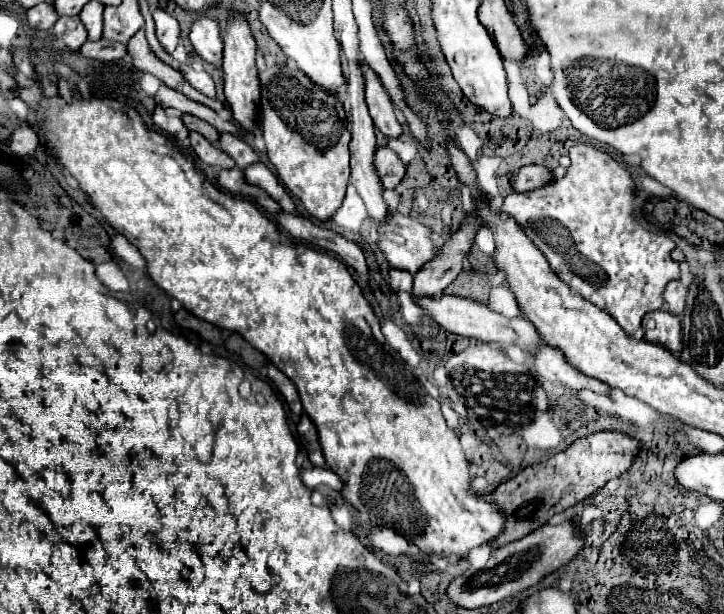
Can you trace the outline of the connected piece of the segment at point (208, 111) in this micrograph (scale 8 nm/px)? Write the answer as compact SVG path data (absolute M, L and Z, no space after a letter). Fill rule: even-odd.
M160 86L158 92L154 94L154 100L156 100L156 106L162 106L162 108L174 108L182 114L192 114L196 118L202 118L206 120L208 124L212 124L216 130L220 132L230 132L230 134L238 134L236 126L232 122L226 122L222 120L212 108L204 106L204 104L198 104L186 96L182 96L180 92L174 92L172 88L166 88L166 86Z

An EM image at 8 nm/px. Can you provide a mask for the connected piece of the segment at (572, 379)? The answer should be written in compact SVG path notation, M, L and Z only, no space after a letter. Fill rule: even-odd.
M540 344L538 350L528 356L528 364L532 364L536 368L536 372L540 376L544 376L546 380L552 382L562 382L572 390L582 390L582 388L590 388L598 394L608 394L608 386L602 380L596 380L592 376L582 374L578 368L574 368L566 356L562 354L562 350L552 348L548 344Z

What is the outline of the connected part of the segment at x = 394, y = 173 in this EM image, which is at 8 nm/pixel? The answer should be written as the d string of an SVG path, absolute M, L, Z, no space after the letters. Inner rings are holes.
M388 146L376 150L374 168L380 176L382 188L386 188L386 190L396 188L398 182L404 178L404 172L406 172L406 166L400 162L400 158Z

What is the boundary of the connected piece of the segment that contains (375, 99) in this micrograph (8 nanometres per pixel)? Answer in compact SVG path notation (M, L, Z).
M364 66L362 70L366 72L366 102L368 102L374 126L386 138L398 138L402 134L402 126L396 120L396 112L390 96L384 92L382 82L378 82L378 76L374 76L370 68Z

